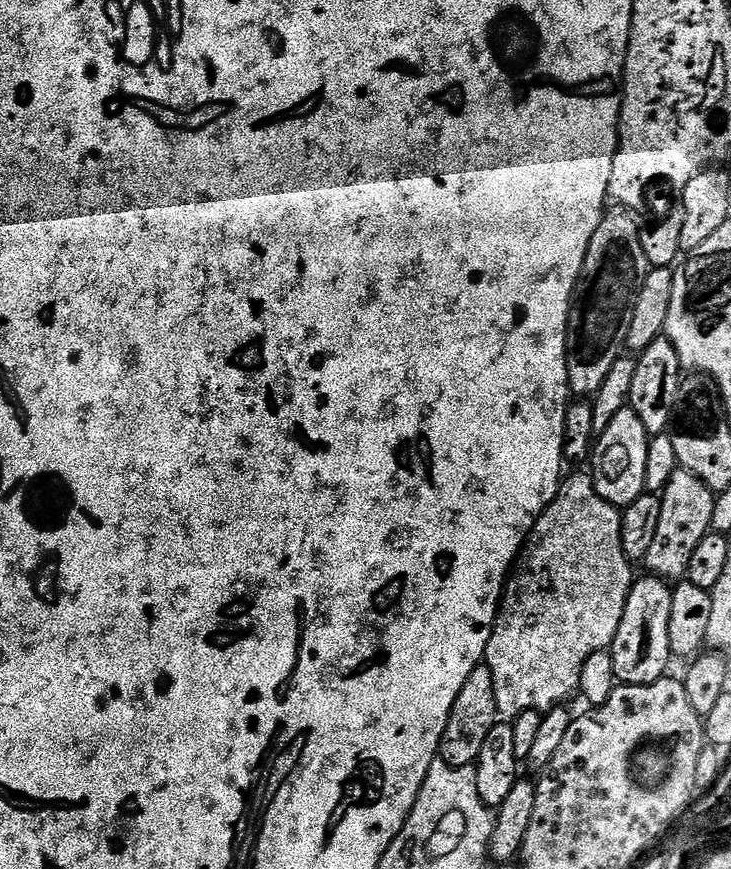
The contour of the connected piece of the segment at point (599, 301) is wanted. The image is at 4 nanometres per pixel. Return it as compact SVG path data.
M623 206L609 207L600 223L600 231L592 239L597 249L609 247L612 256L589 254L580 271L580 282L572 298L572 313L568 319L569 377L602 378L610 374L610 366L625 355L634 306L638 306L638 294L642 294L642 286L650 271L641 233L636 230L636 220L632 216L635 215Z

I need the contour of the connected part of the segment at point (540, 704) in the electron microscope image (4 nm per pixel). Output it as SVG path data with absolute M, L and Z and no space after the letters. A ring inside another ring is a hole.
M591 475L572 476L563 481L554 498L554 502L538 518L534 530L528 535L528 542L520 553L504 586L504 595L500 598L500 610L496 614L496 624L492 627L490 642L484 651L483 663L493 672L494 693L497 698L497 714L501 721L512 722L524 711L541 711L552 708L563 702L567 696L576 696L580 686L582 666L586 666L586 658L590 654L611 649L618 640L618 626L622 622L622 610L626 610L626 598L634 583L632 576L633 561L623 552L623 526L621 524L621 509L606 502L598 494L596 483Z

